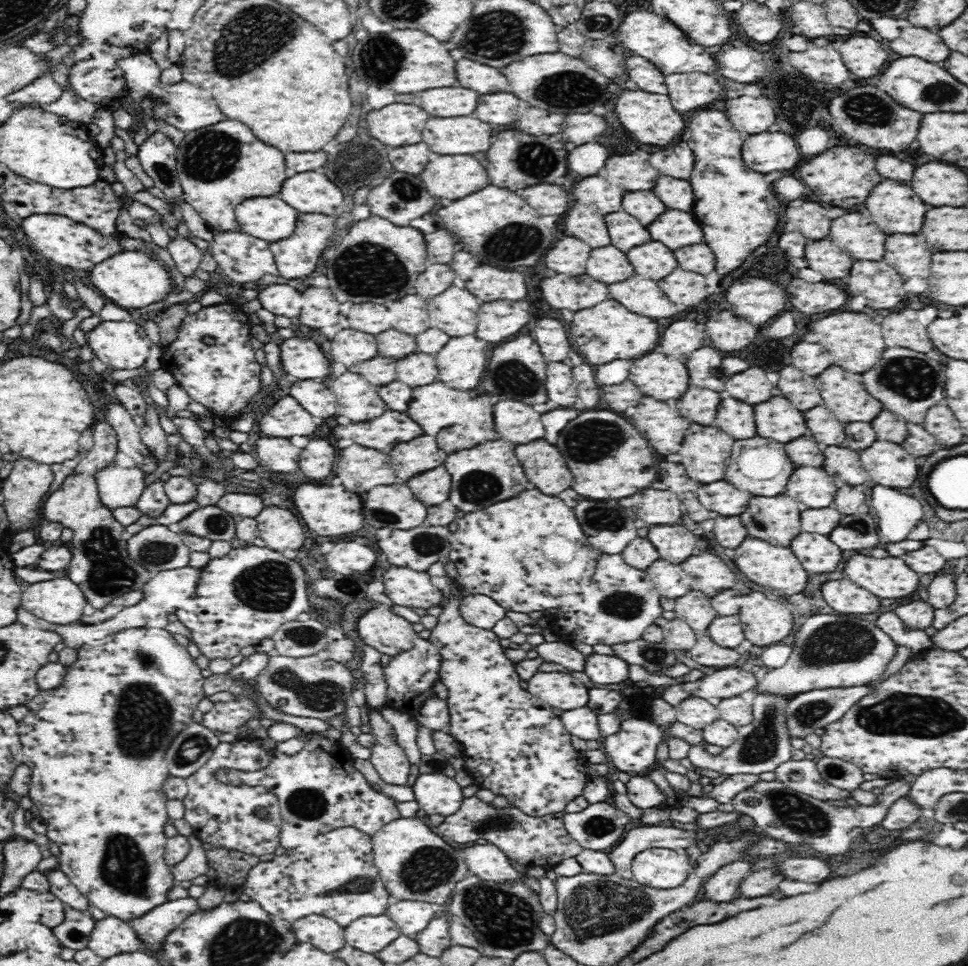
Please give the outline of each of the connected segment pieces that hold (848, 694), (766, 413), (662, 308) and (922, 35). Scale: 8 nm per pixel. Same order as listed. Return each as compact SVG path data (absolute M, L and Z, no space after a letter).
M877 682L864 684L861 686L850 686L849 688L822 688L810 690L810 692L802 692L794 697L794 700L786 707L786 725L790 736L798 736L804 738L810 732L814 732L816 728L824 729L828 724L836 722L842 718L850 707L854 706L868 696L870 692L874 692L874 688L878 686Z
M774 396L768 402L754 406L758 436L774 438L774 441L792 442L808 432L802 412L792 406L790 400Z
M634 274L626 282L618 282L608 286L610 298L624 304L630 312L653 318L670 318L678 308L656 284L656 281L646 280L645 277Z
M906 26L900 36L890 42L890 48L900 56L918 56L928 62L940 64L952 52L938 32L921 26Z

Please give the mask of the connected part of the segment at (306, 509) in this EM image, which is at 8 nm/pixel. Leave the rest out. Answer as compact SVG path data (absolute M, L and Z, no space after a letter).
M302 484L294 492L294 506L302 520L308 524L310 530L318 532L320 536L338 536L358 532L364 526L362 516L362 500L358 494L348 492L344 486L314 486Z

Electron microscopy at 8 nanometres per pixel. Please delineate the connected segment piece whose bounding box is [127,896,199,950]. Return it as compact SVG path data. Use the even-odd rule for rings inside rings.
M188 897L166 901L154 906L150 912L132 918L127 923L136 931L145 946L158 950L164 944L166 934L184 922L192 912L198 910L197 899Z

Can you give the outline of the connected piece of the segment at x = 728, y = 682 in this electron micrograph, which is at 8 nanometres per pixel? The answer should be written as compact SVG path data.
M724 667L706 674L696 682L668 686L662 696L668 704L676 706L688 698L702 698L711 702L730 699L757 686L756 676L740 667Z

